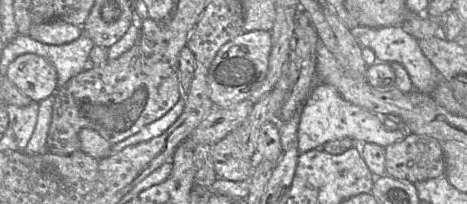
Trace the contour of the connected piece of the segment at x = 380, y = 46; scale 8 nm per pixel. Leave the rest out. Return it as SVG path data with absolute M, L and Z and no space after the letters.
M389 25L383 27L358 26L351 30L361 47L370 48L380 62L401 64L407 71L413 87L419 92L432 94L441 80L440 73L430 60L423 54L419 41L410 35L400 25Z

